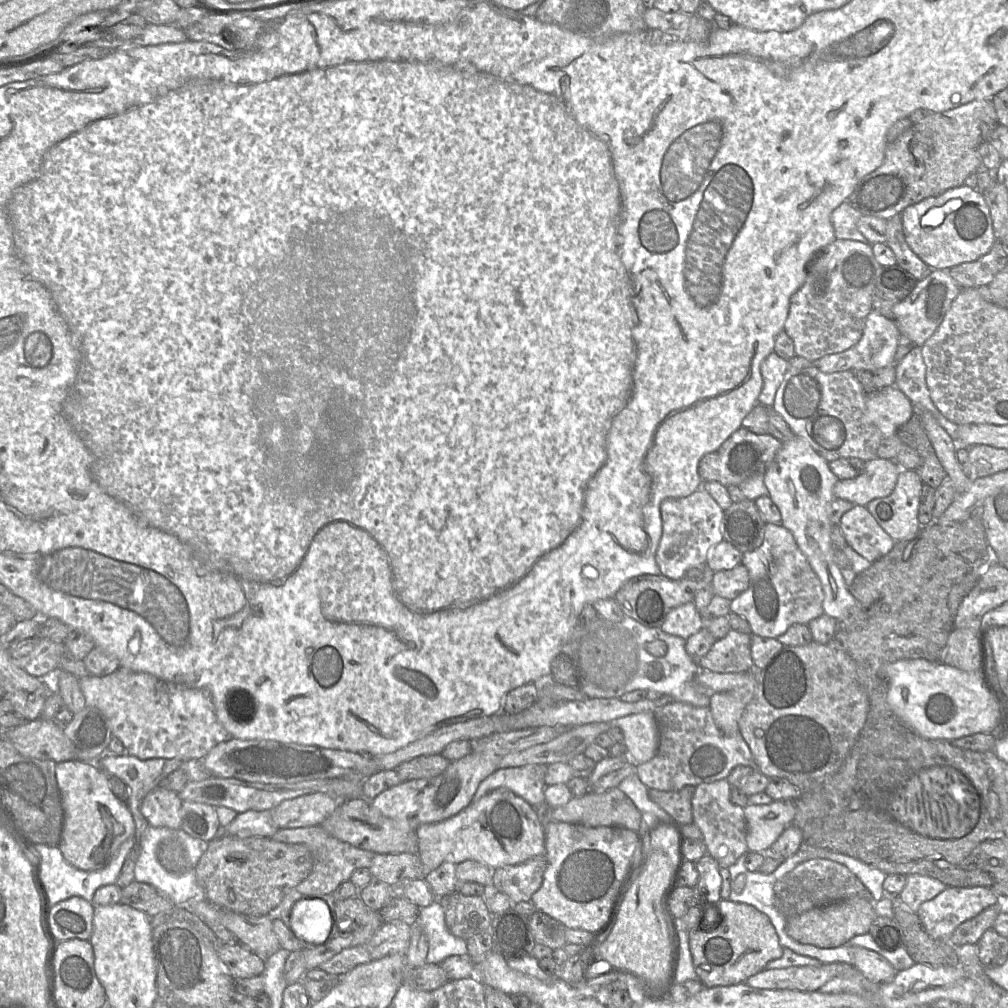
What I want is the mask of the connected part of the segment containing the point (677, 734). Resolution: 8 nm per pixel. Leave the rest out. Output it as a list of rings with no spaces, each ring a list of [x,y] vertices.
[[[671,702],[658,707],[654,712],[658,726],[658,749],[655,756],[648,762],[637,765],[637,775],[649,789],[661,791],[679,791],[685,786],[694,786],[701,783],[712,783],[725,779],[736,766],[755,768],[752,752],[738,732],[733,736],[723,735],[717,728],[710,707],[697,707],[685,702]]]

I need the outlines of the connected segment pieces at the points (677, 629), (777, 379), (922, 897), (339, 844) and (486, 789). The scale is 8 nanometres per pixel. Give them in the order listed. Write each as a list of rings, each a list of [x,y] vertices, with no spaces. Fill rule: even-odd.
[[[688,602],[672,609],[661,628],[664,632],[687,640],[699,632],[706,622],[694,602]]]
[[[774,352],[762,361],[763,388],[758,398],[761,405],[770,408],[773,406],[776,392],[788,370],[788,361],[779,357]]]
[[[910,874],[907,876],[905,887],[898,896],[912,911],[917,913],[922,903],[933,899],[947,887],[937,879]]]
[[[320,825],[279,829],[271,838],[283,843],[303,844],[311,851],[314,859],[313,869],[307,878],[294,888],[303,895],[332,894],[341,883],[350,879],[356,869],[369,868],[376,855],[331,836]]]
[[[526,764],[495,770],[478,786],[472,802],[497,788],[507,788],[527,801],[535,810],[548,807],[544,796],[546,764]]]

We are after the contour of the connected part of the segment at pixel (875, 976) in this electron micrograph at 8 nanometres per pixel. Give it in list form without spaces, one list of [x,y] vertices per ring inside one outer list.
[[[849,946],[849,949],[852,952],[852,965],[873,985],[886,983],[897,973],[895,968],[877,952],[858,946]]]

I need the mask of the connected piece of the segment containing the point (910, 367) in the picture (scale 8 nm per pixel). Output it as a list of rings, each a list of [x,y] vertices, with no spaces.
[[[914,347],[895,367],[896,380],[894,386],[911,401],[914,406],[914,413],[918,410],[930,412],[956,442],[958,425],[946,419],[931,400],[926,384],[926,366],[922,356],[922,347]]]

